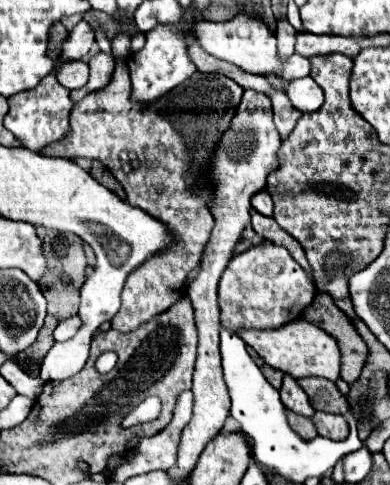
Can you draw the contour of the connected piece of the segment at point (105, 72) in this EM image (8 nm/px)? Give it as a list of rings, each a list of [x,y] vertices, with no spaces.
[[[98,53],[98,55],[94,55],[90,59],[90,79],[88,79],[88,83],[82,89],[76,89],[76,91],[70,93],[72,101],[78,103],[88,93],[102,91],[110,83],[110,77],[114,73],[114,63],[116,63],[116,59],[110,53]]]

